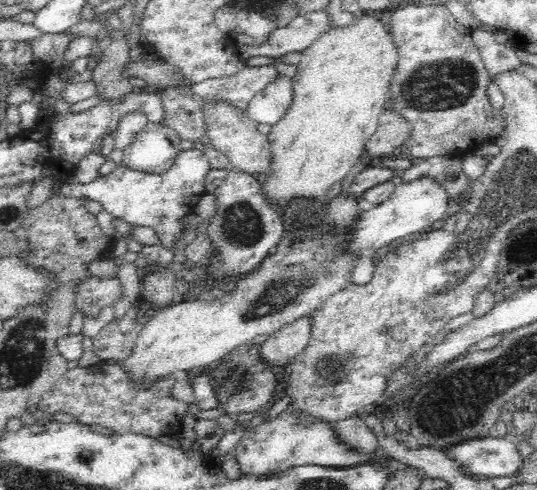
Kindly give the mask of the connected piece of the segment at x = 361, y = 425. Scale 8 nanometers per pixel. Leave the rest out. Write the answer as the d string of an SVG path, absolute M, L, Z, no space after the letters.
M359 415L346 418L335 424L340 438L346 444L357 448L360 452L373 453L379 448L379 442L374 429Z

